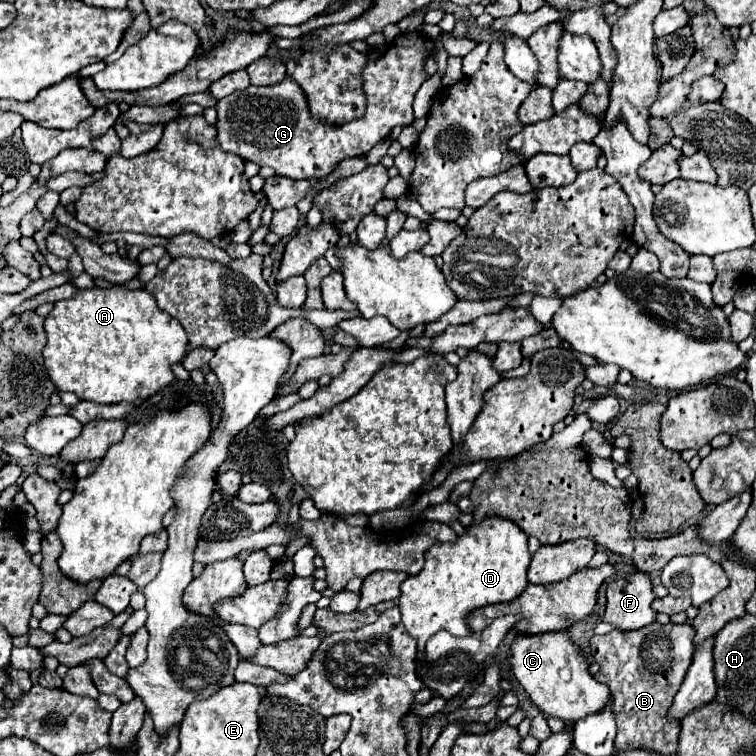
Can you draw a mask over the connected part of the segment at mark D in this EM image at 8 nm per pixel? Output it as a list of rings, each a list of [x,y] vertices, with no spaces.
[[[488,517],[480,525],[472,521],[454,543],[436,543],[428,549],[424,569],[400,585],[402,595],[398,597],[402,623],[418,639],[418,659],[424,657],[426,641],[440,629],[456,637],[466,637],[470,631],[466,617],[472,609],[512,601],[526,589],[526,571],[530,565],[526,541],[526,533],[516,529],[512,521]]]

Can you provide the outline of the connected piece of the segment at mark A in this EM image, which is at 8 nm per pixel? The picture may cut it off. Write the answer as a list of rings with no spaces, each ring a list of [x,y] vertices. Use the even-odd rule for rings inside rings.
[[[112,285],[112,287],[92,287],[92,289],[78,289],[76,295],[72,299],[66,299],[66,301],[58,301],[54,303],[54,309],[48,313],[46,321],[44,321],[44,329],[46,329],[46,337],[48,337],[48,343],[42,351],[44,355],[44,367],[52,379],[52,383],[56,385],[58,391],[72,391],[76,393],[80,399],[84,401],[94,401],[94,403],[102,403],[102,405],[112,405],[112,403],[120,403],[120,401],[136,401],[136,399],[148,399],[152,397],[154,393],[158,393],[162,387],[166,387],[168,383],[174,381],[174,373],[172,373],[172,365],[182,361],[186,357],[186,345],[188,345],[188,339],[186,339],[186,333],[182,329],[182,325],[178,325],[178,321],[168,315],[166,311],[162,311],[158,305],[156,305],[156,299],[146,291],[146,289],[126,289],[122,285]]]

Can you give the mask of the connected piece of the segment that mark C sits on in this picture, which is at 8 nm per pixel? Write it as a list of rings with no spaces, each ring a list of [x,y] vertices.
[[[558,629],[556,633],[540,633],[540,635],[518,635],[510,647],[512,655],[512,673],[518,683],[530,695],[530,699],[538,705],[538,709],[546,715],[560,717],[562,721],[576,723],[580,717],[592,715],[602,709],[608,701],[610,689],[604,683],[598,683],[590,669],[588,659],[580,653],[580,645],[570,639],[568,629]]]

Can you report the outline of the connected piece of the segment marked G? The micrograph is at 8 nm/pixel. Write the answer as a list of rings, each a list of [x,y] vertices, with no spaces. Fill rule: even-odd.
[[[416,31],[416,33],[412,33],[412,37],[410,37],[410,33],[400,33],[378,59],[368,59],[364,73],[362,73],[364,93],[368,97],[368,111],[364,113],[364,117],[358,117],[356,121],[350,121],[344,125],[324,125],[322,121],[316,121],[316,117],[312,117],[312,113],[308,113],[308,99],[304,99],[304,91],[292,81],[290,75],[286,75],[286,79],[280,85],[266,85],[266,87],[250,85],[242,91],[232,93],[218,101],[218,105],[216,105],[218,141],[224,151],[236,153],[244,161],[252,161],[260,167],[270,165],[282,177],[322,179],[322,177],[330,175],[330,171],[334,171],[342,159],[368,155],[368,151],[378,141],[384,141],[396,125],[402,125],[402,127],[412,125],[414,95],[420,89],[420,85],[428,79],[424,63],[430,55],[434,55],[434,41],[430,37],[424,37],[424,33]]]

